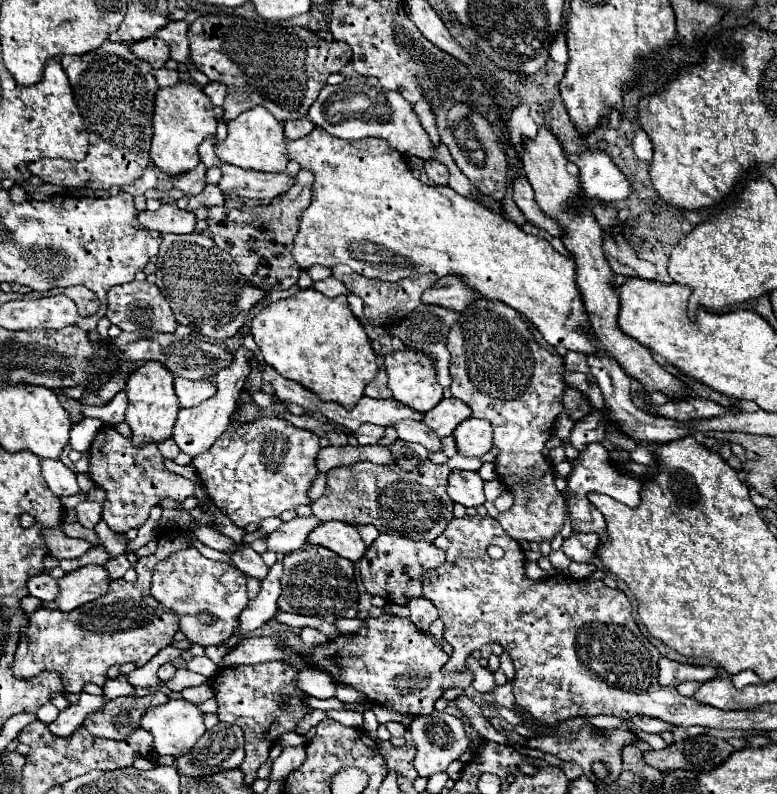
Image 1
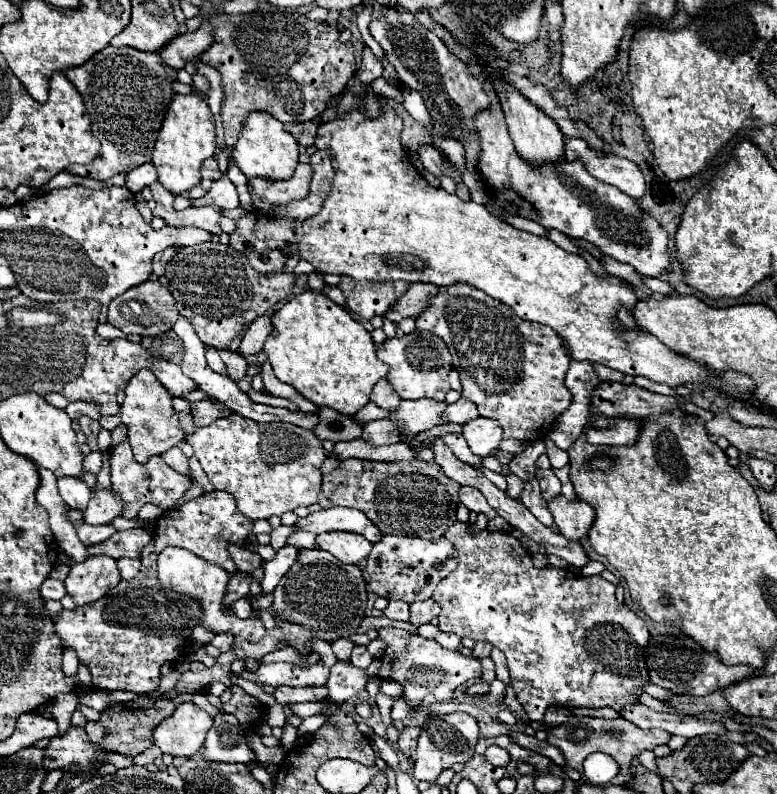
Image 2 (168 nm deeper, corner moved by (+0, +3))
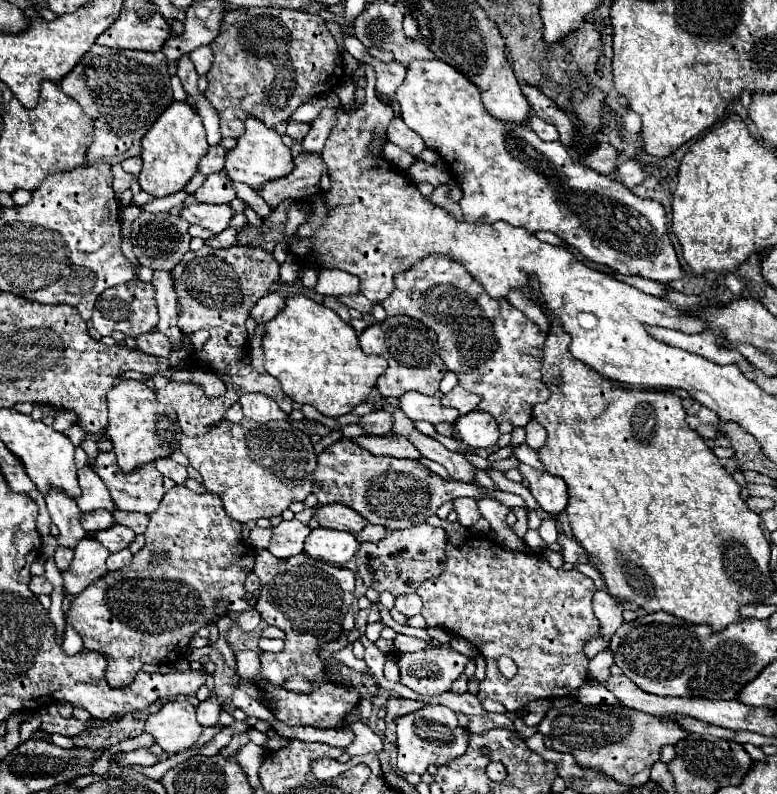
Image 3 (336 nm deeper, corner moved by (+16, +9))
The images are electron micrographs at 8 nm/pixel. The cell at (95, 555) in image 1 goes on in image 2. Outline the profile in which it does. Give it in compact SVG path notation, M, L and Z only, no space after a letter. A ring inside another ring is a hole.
M136 527L136 529L124 531L124 533L114 533L108 541L88 547L88 555L90 557L94 557L94 555L108 555L108 557L114 557L114 559L120 559L120 557L138 559L142 549L150 541L152 541L152 533L148 529Z

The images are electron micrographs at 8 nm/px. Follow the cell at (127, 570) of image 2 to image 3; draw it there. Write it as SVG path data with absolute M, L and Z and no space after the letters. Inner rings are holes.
M124 549L120 553L112 553L108 557L108 571L118 571L118 569L130 565L130 561L132 561L132 551L130 549Z

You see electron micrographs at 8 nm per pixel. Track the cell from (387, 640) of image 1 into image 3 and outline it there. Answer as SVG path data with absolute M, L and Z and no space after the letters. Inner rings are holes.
M452 647L404 653L398 655L400 683L424 697L442 695L452 689L452 683L464 673L468 661L466 655Z

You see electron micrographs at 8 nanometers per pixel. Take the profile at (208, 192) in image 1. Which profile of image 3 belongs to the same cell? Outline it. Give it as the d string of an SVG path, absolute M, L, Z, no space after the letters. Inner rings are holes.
M214 173L206 177L206 183L194 193L194 197L200 203L222 205L222 203L230 203L236 197L236 191L224 173Z

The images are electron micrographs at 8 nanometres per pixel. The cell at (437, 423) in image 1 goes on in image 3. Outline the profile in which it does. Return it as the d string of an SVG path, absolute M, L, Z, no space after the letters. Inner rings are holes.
M458 385L458 387L454 387L452 391L448 391L448 393L442 397L444 407L454 407L454 409L458 409L462 415L466 415L466 413L474 411L474 409L478 407L478 403L480 403L480 401L482 401L482 397L480 397L480 395L470 393L470 391L462 389L460 385Z

